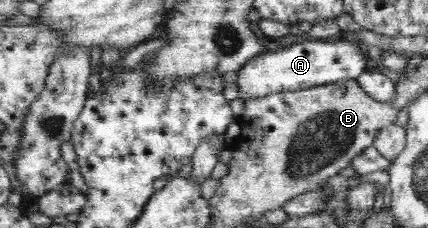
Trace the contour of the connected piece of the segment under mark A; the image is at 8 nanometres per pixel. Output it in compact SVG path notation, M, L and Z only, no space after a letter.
M297 41L297 45L293 43L285 44L281 50L277 50L277 53L261 53L249 59L247 63L239 70L236 71L235 85L238 89L238 98L241 101L247 101L247 99L259 99L260 96L273 95L275 92L281 91L299 91L301 89L307 89L315 87L315 85L323 85L324 83L335 83L342 79L358 79L358 77L369 68L370 65L365 63L363 55L359 53L360 49L357 49L360 45L353 45L347 43L347 41L339 41L339 43L315 43L315 41Z

